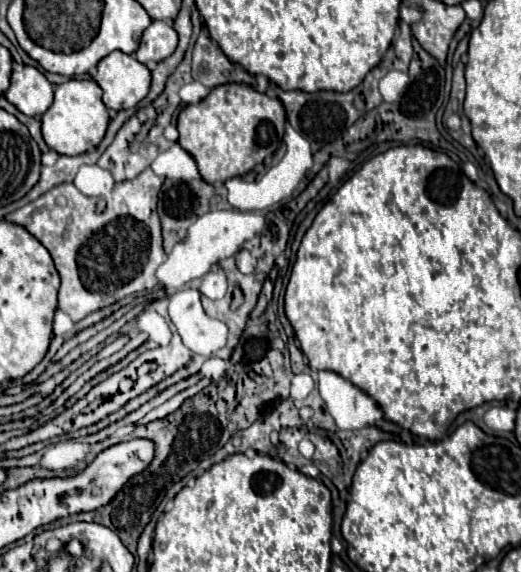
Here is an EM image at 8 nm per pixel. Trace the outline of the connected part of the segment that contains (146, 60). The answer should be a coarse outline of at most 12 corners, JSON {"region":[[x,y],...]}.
{"region":[[155,20],[135,52],[141,64],[169,58],[177,48],[171,24]]}

